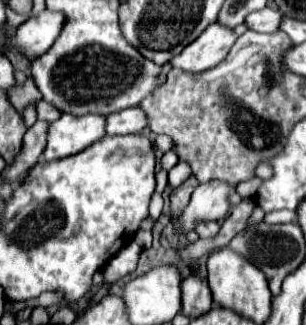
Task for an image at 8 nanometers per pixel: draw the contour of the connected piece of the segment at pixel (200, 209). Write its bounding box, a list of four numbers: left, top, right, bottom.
[179,181,233,235]

